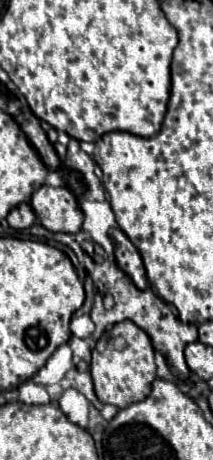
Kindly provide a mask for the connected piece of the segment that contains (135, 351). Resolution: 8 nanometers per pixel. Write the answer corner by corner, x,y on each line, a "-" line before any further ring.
125,320
115,324
103,338
97,340
91,360
91,376
95,384
95,394
103,404
113,404
125,408
149,396
151,384
155,380
155,358
149,336
133,322

